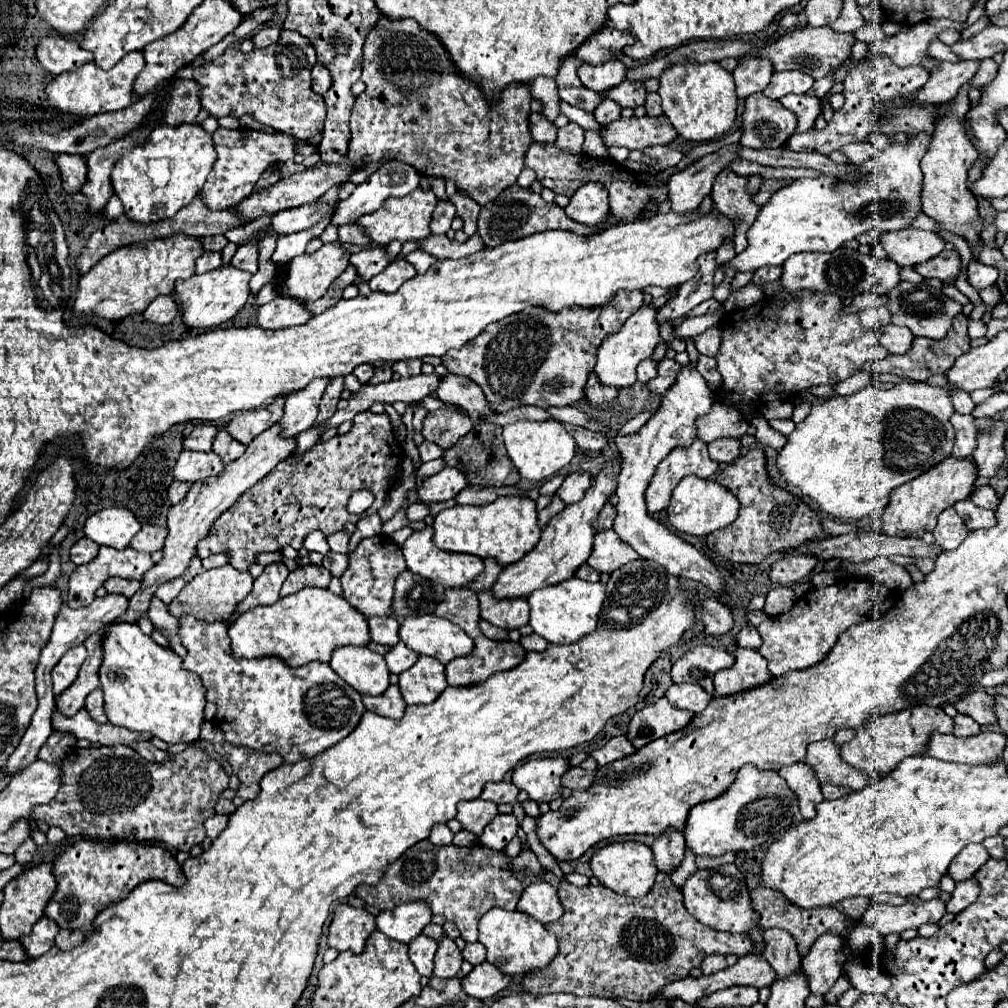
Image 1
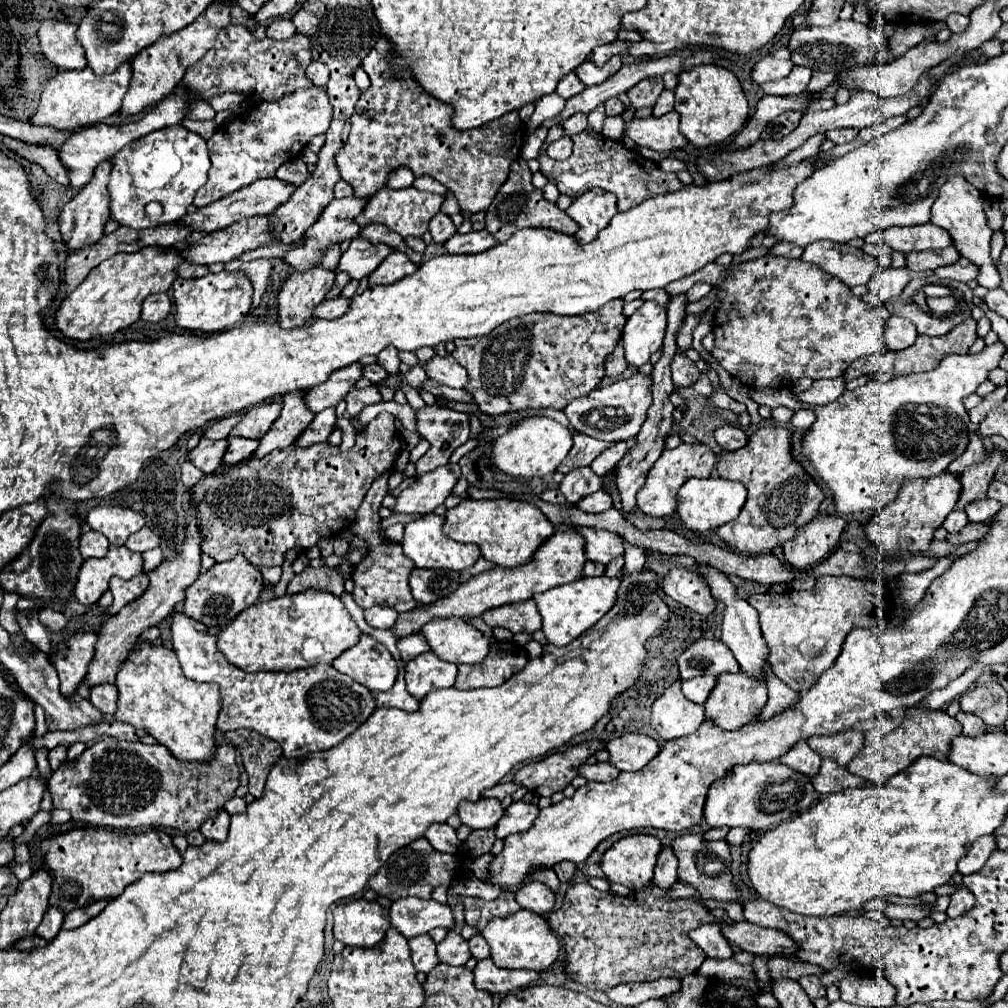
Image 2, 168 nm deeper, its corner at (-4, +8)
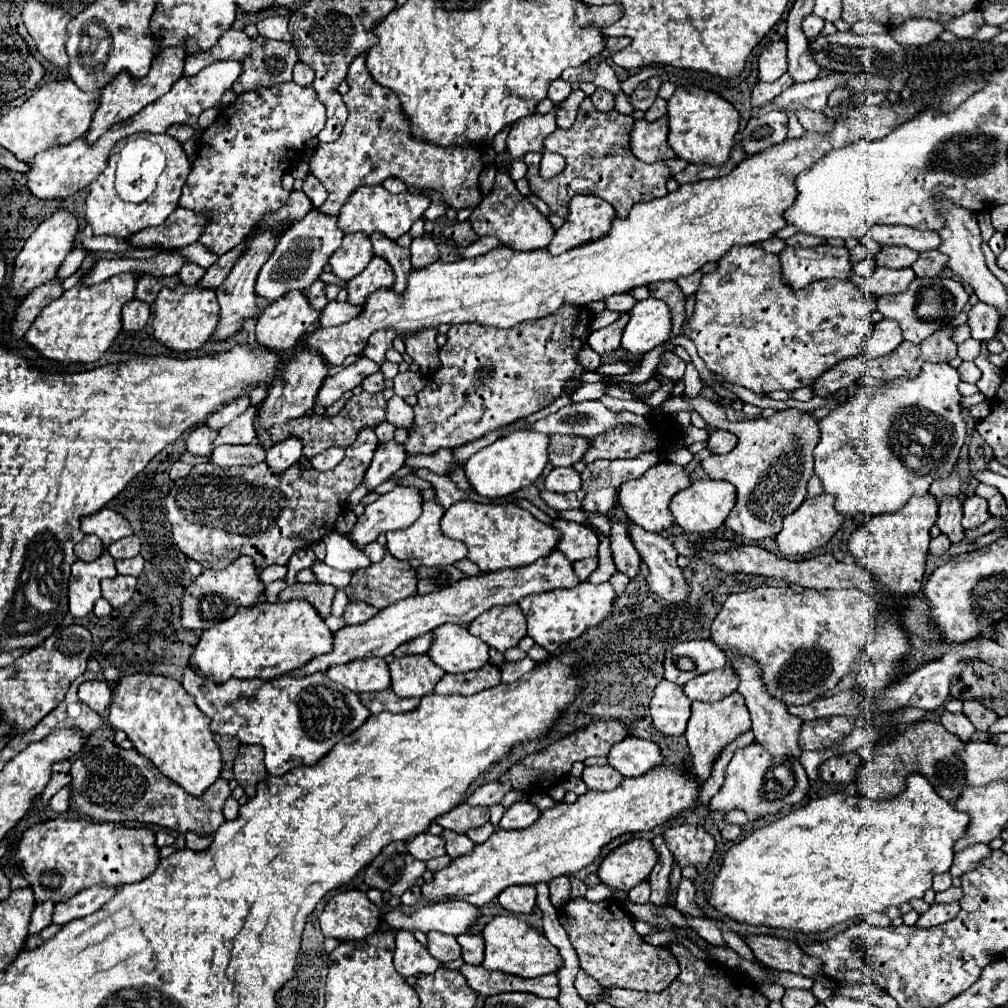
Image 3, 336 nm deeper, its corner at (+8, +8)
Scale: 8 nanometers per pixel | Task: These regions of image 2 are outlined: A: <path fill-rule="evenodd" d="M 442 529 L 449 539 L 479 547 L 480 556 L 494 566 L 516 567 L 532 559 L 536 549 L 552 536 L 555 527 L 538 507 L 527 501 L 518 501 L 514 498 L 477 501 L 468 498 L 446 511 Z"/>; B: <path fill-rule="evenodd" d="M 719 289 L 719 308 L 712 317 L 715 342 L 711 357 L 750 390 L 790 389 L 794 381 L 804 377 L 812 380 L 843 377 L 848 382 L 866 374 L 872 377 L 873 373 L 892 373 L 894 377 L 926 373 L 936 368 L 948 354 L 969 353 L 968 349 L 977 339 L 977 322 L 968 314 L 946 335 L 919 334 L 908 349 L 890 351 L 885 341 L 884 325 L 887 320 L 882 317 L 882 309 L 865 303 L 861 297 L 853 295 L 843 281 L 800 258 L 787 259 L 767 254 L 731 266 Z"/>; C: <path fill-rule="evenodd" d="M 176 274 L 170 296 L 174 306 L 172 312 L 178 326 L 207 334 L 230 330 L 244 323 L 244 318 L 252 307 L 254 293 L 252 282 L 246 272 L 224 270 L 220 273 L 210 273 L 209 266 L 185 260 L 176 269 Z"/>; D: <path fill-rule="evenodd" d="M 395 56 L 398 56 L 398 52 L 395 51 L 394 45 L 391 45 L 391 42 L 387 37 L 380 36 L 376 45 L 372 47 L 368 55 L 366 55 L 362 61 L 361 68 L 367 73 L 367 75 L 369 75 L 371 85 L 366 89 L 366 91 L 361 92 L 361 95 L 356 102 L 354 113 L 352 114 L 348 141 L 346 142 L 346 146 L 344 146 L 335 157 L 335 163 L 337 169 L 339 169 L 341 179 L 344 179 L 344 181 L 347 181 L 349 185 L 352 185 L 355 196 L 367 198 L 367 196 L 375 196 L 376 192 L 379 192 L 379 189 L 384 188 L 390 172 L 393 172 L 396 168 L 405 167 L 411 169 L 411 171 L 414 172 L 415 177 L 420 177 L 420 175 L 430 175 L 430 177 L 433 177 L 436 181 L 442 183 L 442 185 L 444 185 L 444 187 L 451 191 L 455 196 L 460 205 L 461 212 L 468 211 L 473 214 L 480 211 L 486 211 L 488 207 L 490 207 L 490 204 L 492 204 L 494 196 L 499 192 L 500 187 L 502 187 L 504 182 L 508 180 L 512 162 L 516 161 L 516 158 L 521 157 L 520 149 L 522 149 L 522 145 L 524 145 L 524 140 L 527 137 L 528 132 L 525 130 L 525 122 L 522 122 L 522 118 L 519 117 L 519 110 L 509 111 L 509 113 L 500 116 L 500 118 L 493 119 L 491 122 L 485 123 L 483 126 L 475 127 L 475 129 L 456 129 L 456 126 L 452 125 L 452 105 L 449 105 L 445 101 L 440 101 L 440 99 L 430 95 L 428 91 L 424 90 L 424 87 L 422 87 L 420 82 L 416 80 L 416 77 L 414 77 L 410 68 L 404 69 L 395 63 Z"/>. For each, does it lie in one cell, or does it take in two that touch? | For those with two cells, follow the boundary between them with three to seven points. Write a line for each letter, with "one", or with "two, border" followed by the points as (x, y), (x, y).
A: one
B: two, border (889, 350), (856, 358), (845, 369), (843, 376)
C: two, border (209, 273), (197, 277), (177, 276)
D: one

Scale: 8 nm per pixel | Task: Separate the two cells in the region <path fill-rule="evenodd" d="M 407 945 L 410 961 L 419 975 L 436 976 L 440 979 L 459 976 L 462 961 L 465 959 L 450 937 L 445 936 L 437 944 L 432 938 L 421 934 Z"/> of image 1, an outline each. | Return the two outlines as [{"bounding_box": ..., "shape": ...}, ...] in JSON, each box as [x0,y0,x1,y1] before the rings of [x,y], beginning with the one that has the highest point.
[{"bounding_box":[407,934,438,977],"shape":[[[421,934],[407,945],[410,961],[414,964],[417,973],[424,977],[433,977],[433,960],[438,949],[437,942]]]},{"bounding_box":[433,936,462,979],"shape":[[[445,936],[438,943],[438,949],[434,954],[433,976],[440,979],[452,979],[459,976],[462,961],[461,951],[458,950],[454,940]]]}]

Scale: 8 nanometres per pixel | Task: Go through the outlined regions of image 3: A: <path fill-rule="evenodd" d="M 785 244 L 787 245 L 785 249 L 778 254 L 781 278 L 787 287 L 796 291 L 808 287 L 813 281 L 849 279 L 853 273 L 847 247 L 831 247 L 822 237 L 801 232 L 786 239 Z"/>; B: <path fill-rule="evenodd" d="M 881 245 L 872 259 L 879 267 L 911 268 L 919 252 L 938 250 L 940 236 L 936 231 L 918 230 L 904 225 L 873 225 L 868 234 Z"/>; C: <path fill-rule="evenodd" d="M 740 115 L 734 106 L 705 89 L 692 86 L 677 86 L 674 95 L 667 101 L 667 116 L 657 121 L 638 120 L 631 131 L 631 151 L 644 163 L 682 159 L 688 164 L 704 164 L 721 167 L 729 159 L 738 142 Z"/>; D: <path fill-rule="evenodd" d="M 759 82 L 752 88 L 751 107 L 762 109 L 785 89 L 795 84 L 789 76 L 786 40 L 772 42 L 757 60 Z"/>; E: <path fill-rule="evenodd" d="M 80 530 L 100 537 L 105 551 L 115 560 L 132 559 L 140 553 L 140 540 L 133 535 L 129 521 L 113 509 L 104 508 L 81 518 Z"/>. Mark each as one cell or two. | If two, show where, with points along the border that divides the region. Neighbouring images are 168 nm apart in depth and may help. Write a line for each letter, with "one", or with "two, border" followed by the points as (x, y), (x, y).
A: two, border (826, 243), (814, 247), (787, 246)
B: two, border (881, 246), (899, 244), (918, 252)
C: two, border (667, 116), (667, 142), (676, 157)
D: two, border (786, 72), (774, 80), (759, 81)
E: two, border (132, 535), (123, 536), (105, 547)

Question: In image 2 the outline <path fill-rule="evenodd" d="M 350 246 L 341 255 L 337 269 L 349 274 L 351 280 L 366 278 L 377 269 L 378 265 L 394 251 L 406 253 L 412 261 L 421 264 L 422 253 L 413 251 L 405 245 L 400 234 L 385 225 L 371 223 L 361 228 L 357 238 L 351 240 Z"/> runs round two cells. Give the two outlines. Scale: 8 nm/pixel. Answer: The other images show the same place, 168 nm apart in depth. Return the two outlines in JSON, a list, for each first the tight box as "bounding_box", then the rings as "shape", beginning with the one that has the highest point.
[{"bounding_box":[357,223,423,264],"shape":[[[377,223],[366,225],[366,227],[361,228],[357,238],[368,239],[372,244],[385,243],[385,245],[393,247],[395,251],[406,253],[406,256],[411,257],[414,263],[421,264],[423,254],[408,248],[405,245],[404,238],[400,234],[388,229],[385,225]]]},{"bounding_box":[337,238,395,280],"shape":[[[354,238],[350,246],[341,255],[337,269],[349,274],[351,280],[366,278],[377,269],[378,265],[395,250],[385,243],[372,244],[364,238]]]}]

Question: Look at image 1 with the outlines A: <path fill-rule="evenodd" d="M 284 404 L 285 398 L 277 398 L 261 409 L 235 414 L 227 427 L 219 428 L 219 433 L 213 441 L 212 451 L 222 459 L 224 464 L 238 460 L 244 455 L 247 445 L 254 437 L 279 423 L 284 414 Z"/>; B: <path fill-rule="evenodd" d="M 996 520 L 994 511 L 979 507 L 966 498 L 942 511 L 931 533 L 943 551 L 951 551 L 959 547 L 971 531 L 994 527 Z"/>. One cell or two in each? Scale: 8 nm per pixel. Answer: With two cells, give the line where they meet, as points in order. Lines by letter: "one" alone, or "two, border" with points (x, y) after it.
A: two, border (226, 427), (225, 430), (231, 436), (246, 446)
B: two, border (953, 507), (955, 513), (970, 532)

